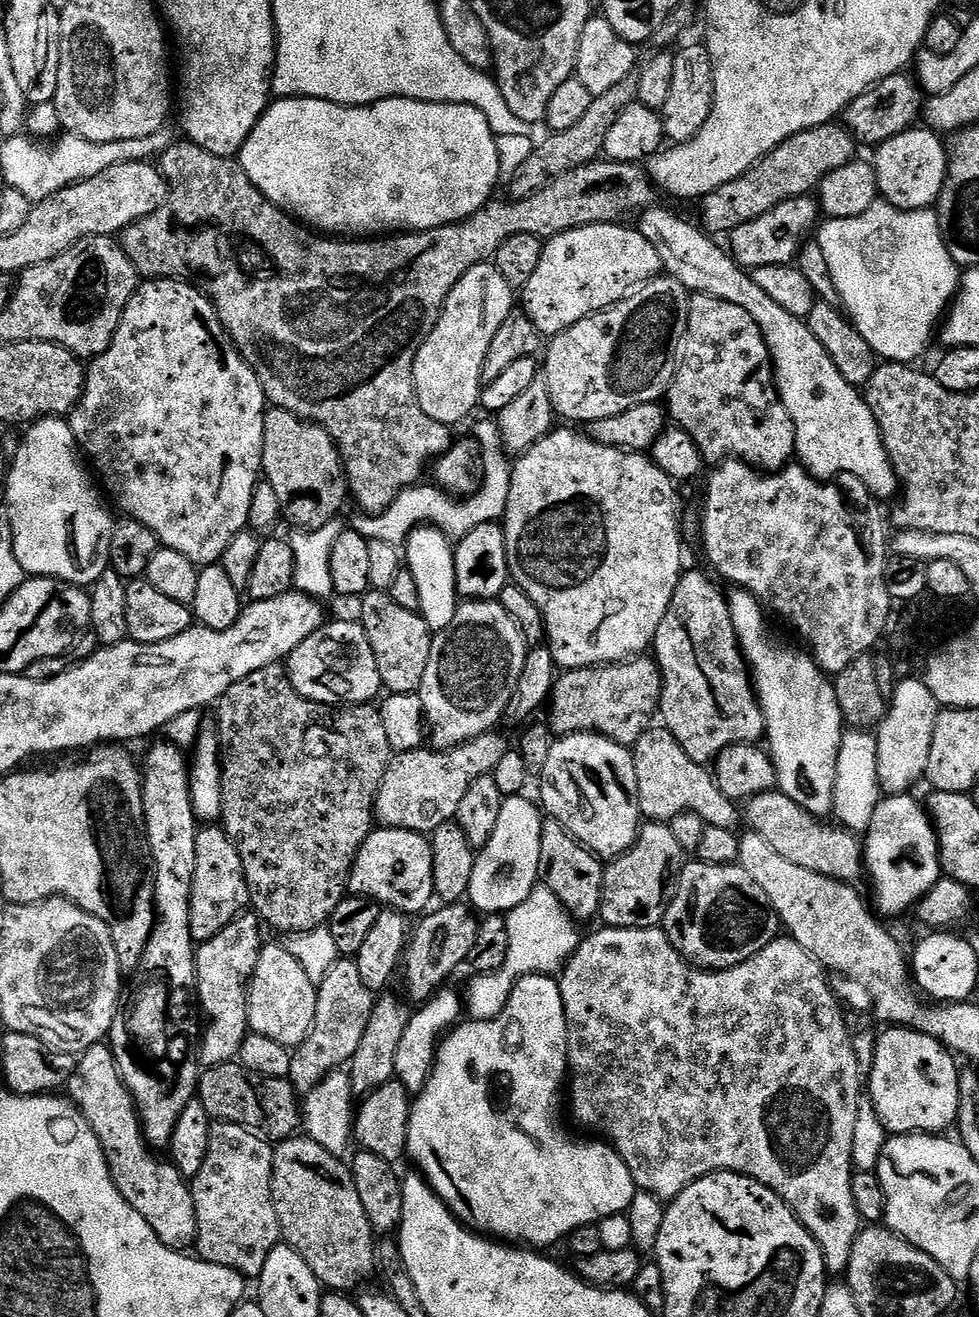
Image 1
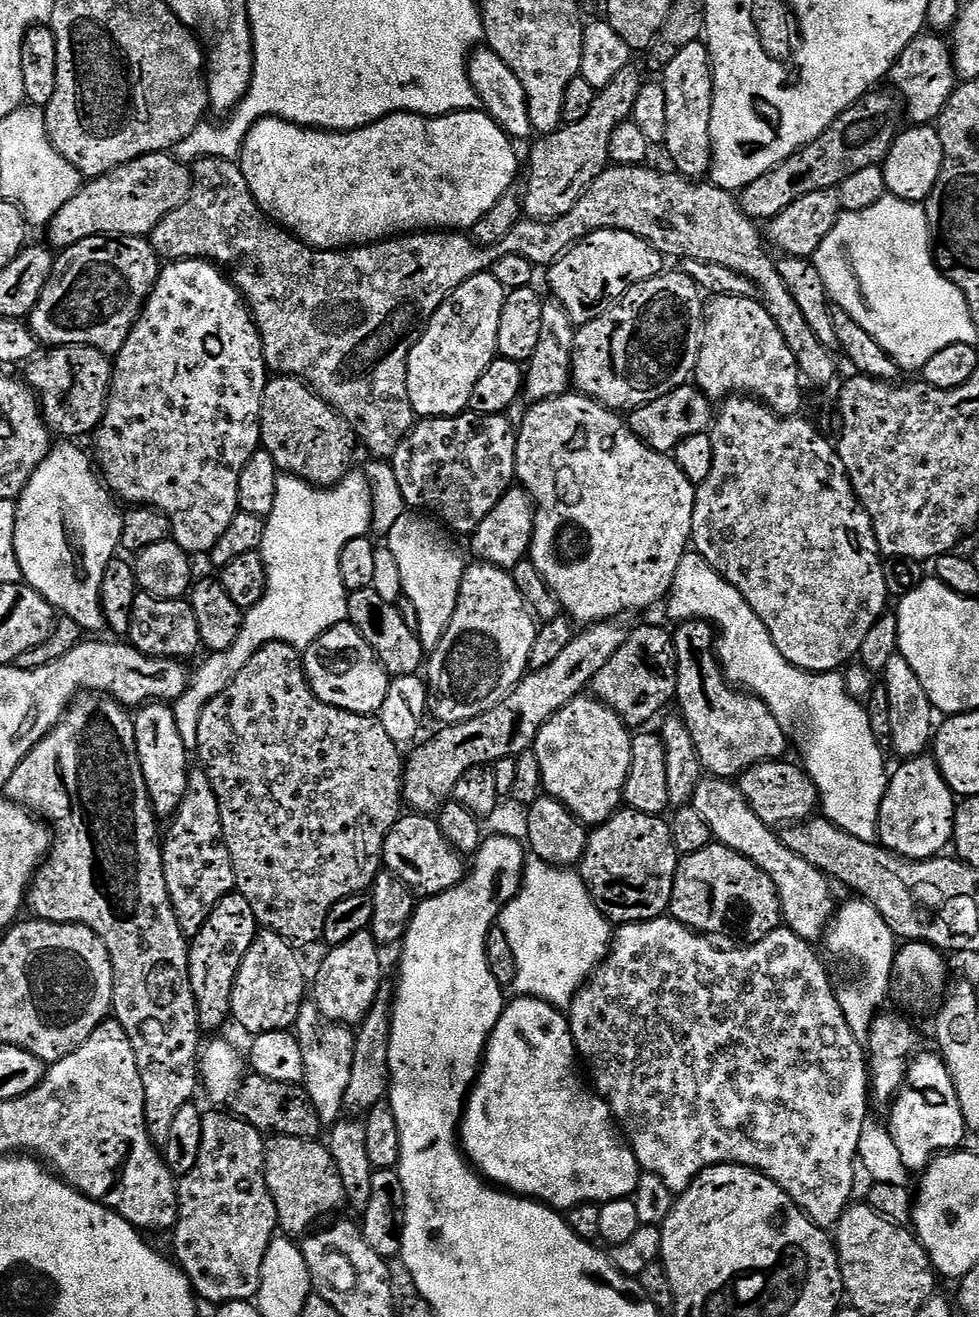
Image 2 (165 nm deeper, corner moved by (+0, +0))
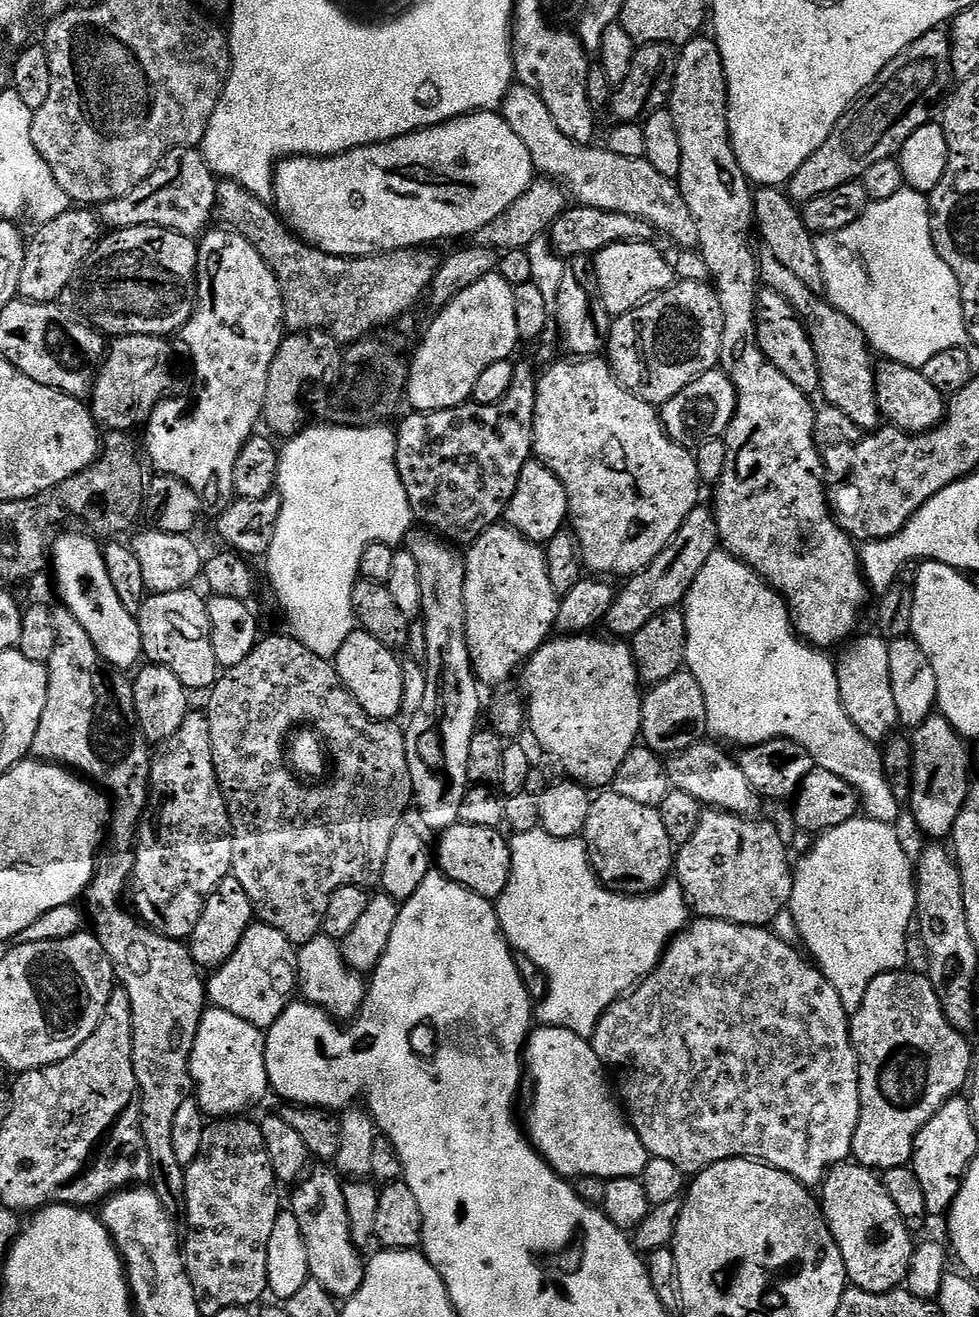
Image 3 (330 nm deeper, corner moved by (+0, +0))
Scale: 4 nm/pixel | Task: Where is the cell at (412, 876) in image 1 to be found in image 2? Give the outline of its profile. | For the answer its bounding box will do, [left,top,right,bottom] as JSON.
[382,814,466,898]

